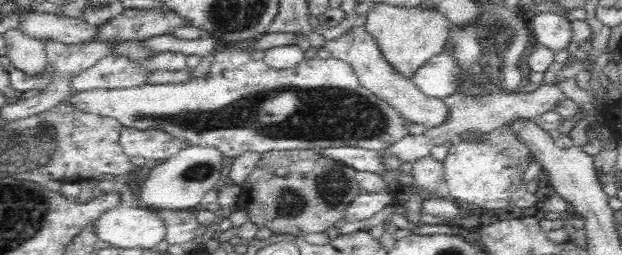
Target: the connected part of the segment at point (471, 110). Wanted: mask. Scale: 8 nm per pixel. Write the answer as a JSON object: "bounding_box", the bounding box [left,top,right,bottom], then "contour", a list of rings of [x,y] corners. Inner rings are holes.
{"bounding_box":[384,83,565,163],"contour":[[[542,83],[540,87],[530,93],[497,93],[488,94],[482,97],[466,97],[458,93],[446,96],[443,104],[447,107],[447,116],[444,121],[436,127],[426,129],[424,133],[408,135],[394,143],[390,148],[384,151],[385,159],[395,157],[402,163],[414,163],[420,157],[426,157],[431,153],[435,146],[444,145],[462,139],[465,134],[473,132],[488,133],[489,130],[500,129],[506,122],[513,122],[514,119],[536,120],[542,113],[553,110],[554,106],[565,96],[556,83]]]}

